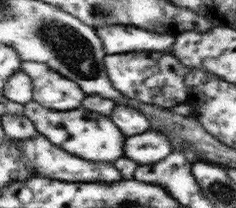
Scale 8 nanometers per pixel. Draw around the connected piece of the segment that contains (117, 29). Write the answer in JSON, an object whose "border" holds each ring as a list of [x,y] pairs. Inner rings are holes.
{"border":[[[100,25],[95,27],[102,37],[104,49],[108,49],[110,55],[116,53],[140,52],[140,51],[170,51],[170,45],[174,43],[174,37],[150,33],[138,27],[122,27],[122,25]]]}

